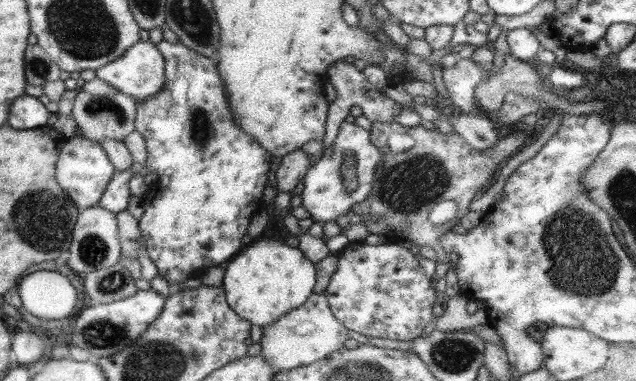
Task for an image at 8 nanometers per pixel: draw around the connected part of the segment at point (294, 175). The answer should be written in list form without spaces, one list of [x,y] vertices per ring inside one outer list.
[[[295,149],[282,157],[280,166],[275,172],[277,192],[290,193],[297,187],[299,181],[305,179],[307,171],[310,171],[311,161],[303,149]]]

